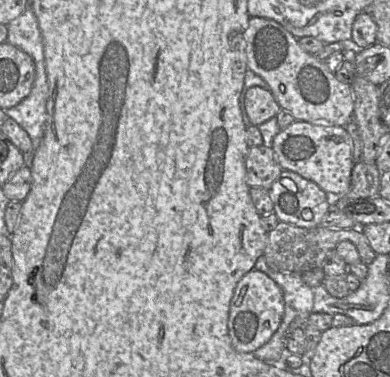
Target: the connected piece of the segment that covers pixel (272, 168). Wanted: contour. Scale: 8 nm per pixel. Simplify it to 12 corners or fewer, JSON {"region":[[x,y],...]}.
{"region":[[270,146],[249,147],[246,182],[270,189],[283,169]]}

